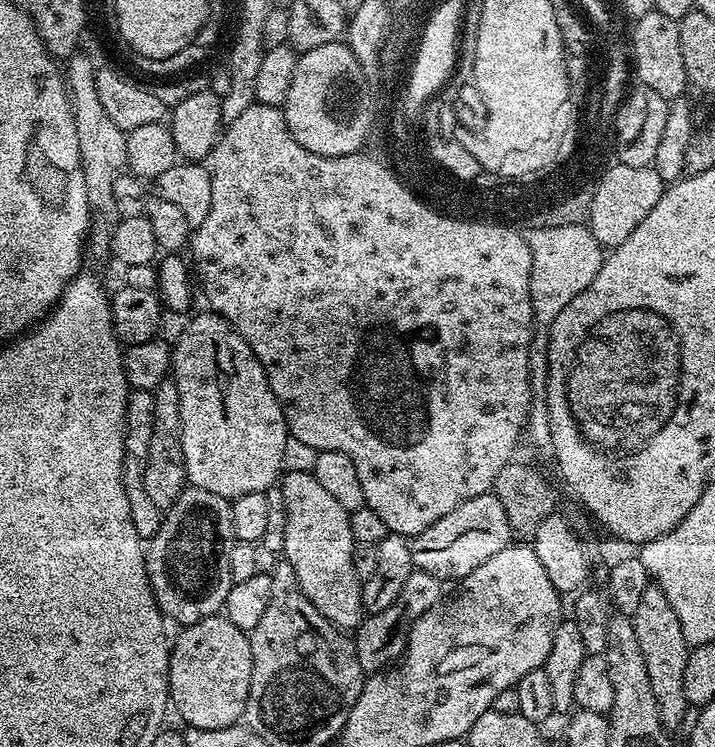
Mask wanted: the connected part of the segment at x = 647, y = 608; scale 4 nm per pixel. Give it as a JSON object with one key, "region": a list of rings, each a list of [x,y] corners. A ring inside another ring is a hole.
{"region":[[[649,582],[642,593],[638,610],[634,610],[630,619],[634,634],[638,638],[638,646],[642,649],[642,658],[646,661],[646,674],[650,677],[650,687],[654,690],[658,714],[665,728],[675,730],[683,722],[684,715],[690,711],[686,690],[682,690],[690,645],[686,638],[682,638],[682,625],[678,622],[678,614],[674,614],[674,606],[670,606],[662,589],[655,582]]]}

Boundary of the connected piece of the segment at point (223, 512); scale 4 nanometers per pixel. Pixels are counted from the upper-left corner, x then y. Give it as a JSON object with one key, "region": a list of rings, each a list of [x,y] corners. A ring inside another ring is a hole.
{"region":[[[191,486],[185,487],[183,491],[180,491],[176,501],[168,508],[163,509],[158,530],[152,536],[151,540],[147,541],[144,554],[144,565],[148,571],[148,581],[152,587],[152,593],[160,607],[160,613],[169,621],[177,620],[177,625],[187,626],[194,622],[198,622],[207,616],[217,615],[217,613],[223,609],[224,603],[226,602],[226,594],[230,594],[233,585],[232,579],[230,578],[230,541],[233,539],[232,527],[230,526],[231,509],[231,503],[226,498],[222,498],[218,494],[210,494],[210,490],[202,490],[201,488],[194,488]]]}

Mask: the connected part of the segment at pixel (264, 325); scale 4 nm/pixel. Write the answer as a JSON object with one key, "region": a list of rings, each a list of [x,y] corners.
{"region":[[[253,103],[238,118],[227,121],[226,127],[221,131],[216,145],[212,148],[210,157],[210,208],[206,213],[206,218],[195,225],[190,236],[190,264],[194,269],[195,279],[198,281],[198,288],[204,291],[204,296],[208,299],[207,307],[220,316],[231,328],[238,333],[254,350],[254,358],[264,367],[266,378],[270,382],[270,390],[278,398],[278,402],[284,408],[284,417],[288,423],[288,430],[291,436],[298,438],[298,442],[306,442],[306,446],[314,446],[317,452],[337,452],[346,454],[354,462],[354,470],[358,470],[358,482],[362,482],[362,494],[367,508],[374,510],[382,522],[386,522],[388,531],[397,532],[409,538],[422,534],[426,526],[434,526],[438,518],[446,518],[454,506],[462,506],[470,498],[478,498],[482,494],[492,492],[498,470],[502,470],[507,464],[513,463],[516,452],[516,443],[522,440],[522,431],[525,429],[525,421],[528,418],[528,409],[532,407],[532,391],[530,390],[530,366],[528,365],[528,355],[530,354],[530,342],[534,335],[534,321],[532,318],[532,299],[530,298],[530,248],[528,241],[523,235],[519,236],[514,229],[508,228],[504,222],[485,222],[482,220],[455,220],[449,216],[441,216],[440,213],[428,207],[409,185],[383,159],[375,160],[372,156],[364,156],[363,151],[345,156],[323,156],[314,154],[306,150],[300,143],[288,133],[288,127],[284,121],[284,113],[280,108],[266,106],[265,104]]]}

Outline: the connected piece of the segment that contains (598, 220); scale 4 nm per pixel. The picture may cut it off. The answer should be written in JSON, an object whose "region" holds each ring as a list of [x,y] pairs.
{"region":[[[618,165],[608,169],[595,191],[586,223],[592,229],[594,238],[605,249],[617,248],[654,206],[658,206],[658,198],[662,198],[666,182],[652,166]]]}

